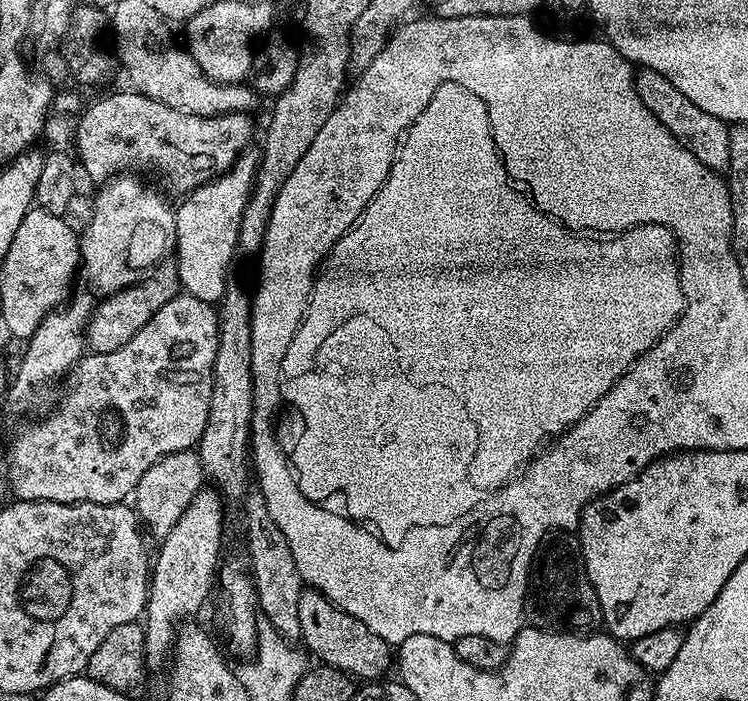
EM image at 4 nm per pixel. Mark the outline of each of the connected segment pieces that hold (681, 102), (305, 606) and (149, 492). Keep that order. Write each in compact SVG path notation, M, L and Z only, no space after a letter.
M640 68L635 73L634 79L636 93L642 98L642 104L646 106L646 110L650 110L654 118L658 118L658 122L667 126L670 134L674 134L674 138L678 138L678 142L682 142L682 146L686 146L686 150L690 150L690 154L698 158L698 162L721 174L729 171L732 162L730 128L725 121L714 118L714 114L694 106L694 102L690 102L690 98L686 98L686 94L682 94L682 90L678 90L678 86L670 82L670 78L662 78L662 74L654 70Z
M305 587L298 598L298 622L303 647L312 651L321 665L342 670L360 682L379 681L387 673L384 671L393 667L394 652L385 640L313 588Z
M189 450L166 454L158 458L154 466L150 466L150 470L146 470L146 474L142 474L138 482L134 493L137 517L149 533L152 531L156 538L162 538L170 534L170 530L174 530L174 526L185 513L186 506L190 506L190 502L194 500L194 494L198 494L198 490L205 487L205 484L206 477L199 451Z

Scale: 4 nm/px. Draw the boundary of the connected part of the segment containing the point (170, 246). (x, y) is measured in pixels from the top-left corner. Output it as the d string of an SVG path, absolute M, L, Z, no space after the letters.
M117 174L101 183L96 192L96 205L92 208L92 217L84 228L84 233L79 233L80 241L80 266L82 280L88 283L92 292L97 292L97 297L113 296L135 284L141 275L149 268L156 267L161 260L165 259L176 247L176 211L171 204L168 205L169 197L163 191L151 188L147 179L136 174Z

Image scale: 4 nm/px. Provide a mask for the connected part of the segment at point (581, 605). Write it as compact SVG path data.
M556 530L542 537L532 556L532 568L528 572L524 611L535 627L544 628L547 632L588 634L601 627L604 615L598 594L594 594L594 586L584 569L579 535Z

